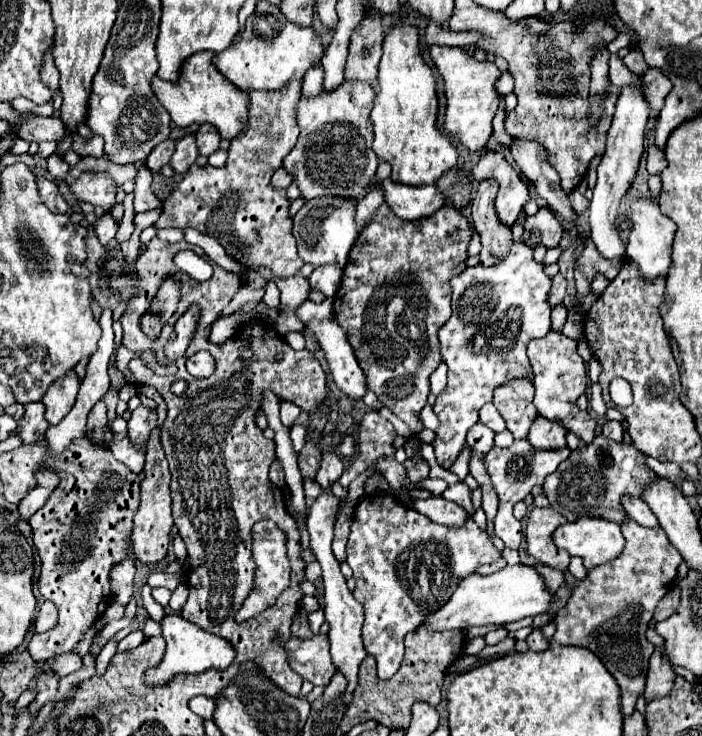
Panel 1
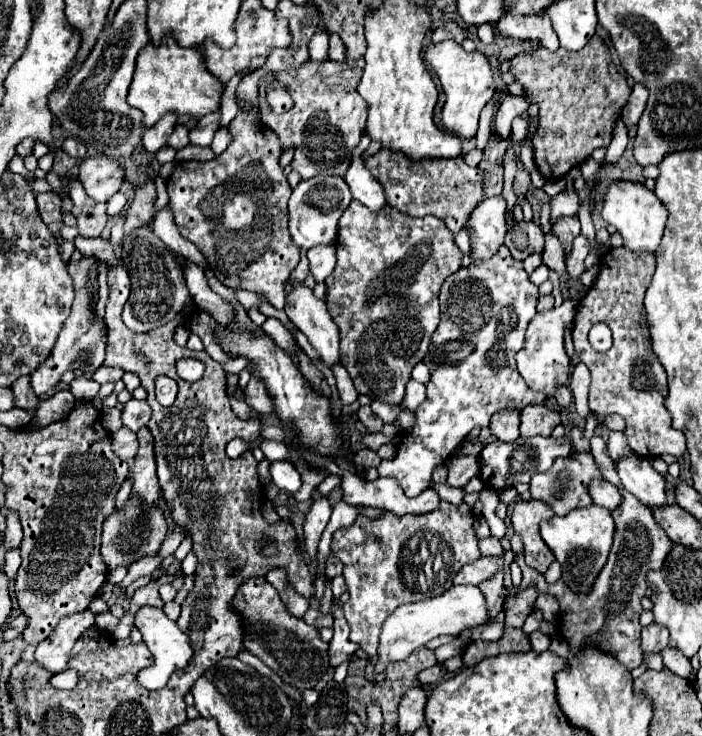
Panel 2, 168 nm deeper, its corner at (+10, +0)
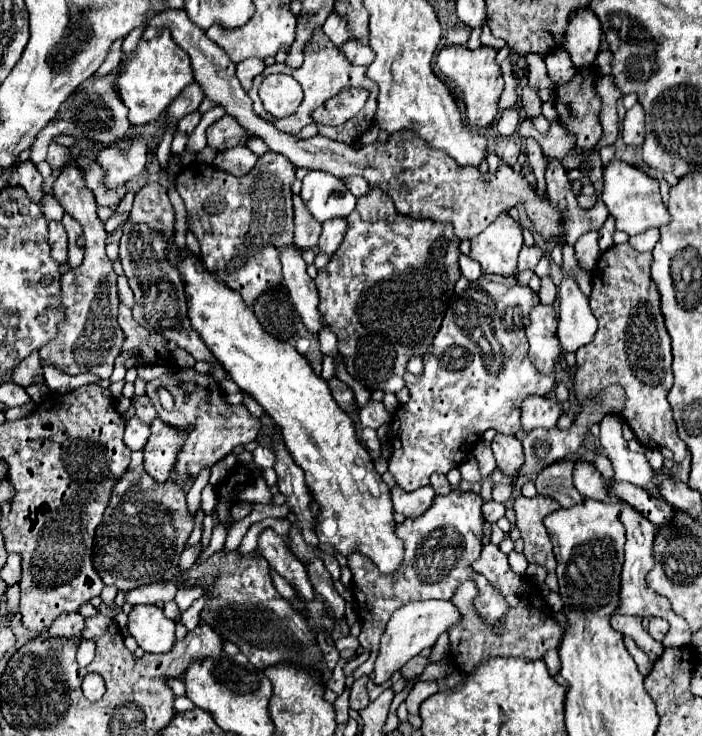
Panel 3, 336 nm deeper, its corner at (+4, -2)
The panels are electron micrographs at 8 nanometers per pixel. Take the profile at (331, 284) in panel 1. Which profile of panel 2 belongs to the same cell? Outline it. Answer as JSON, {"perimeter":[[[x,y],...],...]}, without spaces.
{"perimeter":[[[313,246],[313,250],[307,250],[307,258],[311,274],[317,282],[323,282],[335,268],[335,246]]]}

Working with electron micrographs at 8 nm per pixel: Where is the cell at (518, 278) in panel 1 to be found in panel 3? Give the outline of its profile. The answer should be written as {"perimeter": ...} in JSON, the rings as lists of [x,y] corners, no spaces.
{"perimeter":[[[483,274],[475,282],[463,276],[457,280],[441,330],[433,340],[433,350],[423,356],[425,370],[421,376],[407,372],[405,380],[411,400],[395,412],[391,422],[389,440],[393,454],[389,458],[389,472],[405,492],[427,486],[433,472],[447,474],[451,468],[457,468],[485,430],[495,428],[501,434],[517,434],[521,430],[521,402],[533,394],[549,396],[555,378],[539,376],[527,358],[529,344],[525,330],[529,326],[529,314],[537,304],[539,296],[529,286],[519,286],[515,274]]]}

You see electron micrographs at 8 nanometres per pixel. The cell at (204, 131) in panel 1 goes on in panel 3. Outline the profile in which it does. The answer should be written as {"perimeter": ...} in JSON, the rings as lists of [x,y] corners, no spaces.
{"perimeter":[[[229,114],[219,118],[207,128],[207,146],[215,150],[227,150],[231,146],[243,144],[249,134],[237,124],[237,120]]]}

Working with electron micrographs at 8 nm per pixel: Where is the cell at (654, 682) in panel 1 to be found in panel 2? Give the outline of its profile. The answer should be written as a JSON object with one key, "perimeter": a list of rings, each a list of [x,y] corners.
{"perimeter":[[[651,624],[641,630],[643,652],[661,652],[669,644],[669,630],[661,624]]]}

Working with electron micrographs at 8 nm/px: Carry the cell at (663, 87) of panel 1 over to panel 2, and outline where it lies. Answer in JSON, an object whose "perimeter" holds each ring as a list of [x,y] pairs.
{"perimeter":[[[635,84],[633,92],[631,92],[631,96],[629,96],[629,102],[627,102],[627,106],[623,108],[623,122],[625,122],[627,128],[631,128],[631,126],[637,124],[641,112],[645,110],[647,96],[649,96],[649,92],[645,90],[645,86]]]}

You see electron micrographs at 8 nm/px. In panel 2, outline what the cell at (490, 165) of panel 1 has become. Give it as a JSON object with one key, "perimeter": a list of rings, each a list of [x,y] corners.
{"perimeter":[[[503,196],[485,198],[473,210],[467,222],[473,260],[487,260],[505,244],[505,234],[509,230],[505,224],[505,212],[507,204]]]}

